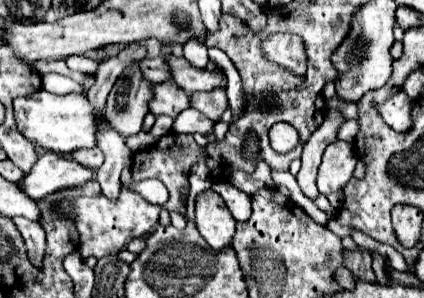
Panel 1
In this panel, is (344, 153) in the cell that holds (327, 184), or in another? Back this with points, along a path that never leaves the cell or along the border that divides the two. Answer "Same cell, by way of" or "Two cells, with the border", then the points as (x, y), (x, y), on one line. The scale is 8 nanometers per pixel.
Same cell, by way of (334, 169)

